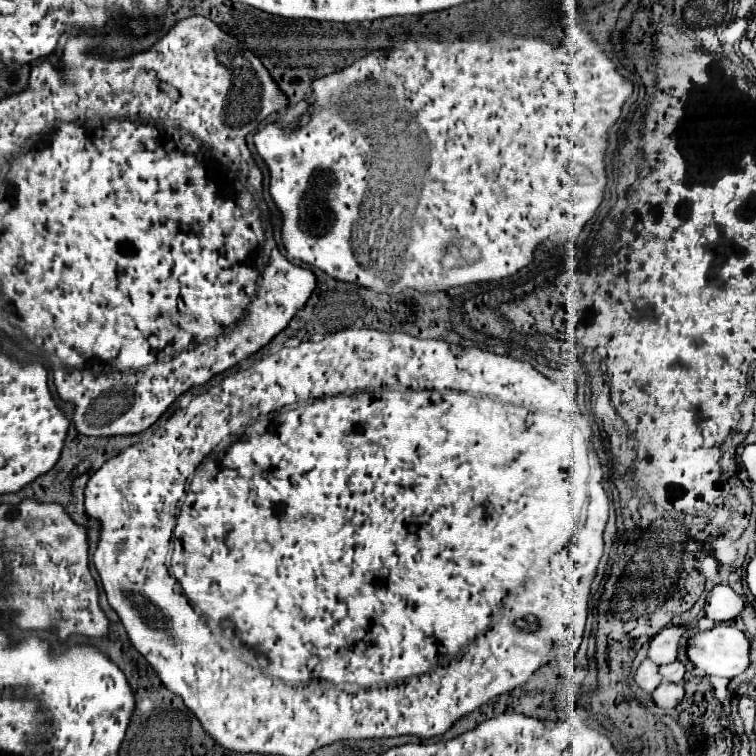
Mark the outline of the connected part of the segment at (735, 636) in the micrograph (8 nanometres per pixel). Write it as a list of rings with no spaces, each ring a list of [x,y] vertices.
[[[715,626],[707,630],[707,634],[695,634],[689,638],[687,656],[693,662],[693,666],[707,676],[735,678],[749,666],[749,640],[735,626]]]

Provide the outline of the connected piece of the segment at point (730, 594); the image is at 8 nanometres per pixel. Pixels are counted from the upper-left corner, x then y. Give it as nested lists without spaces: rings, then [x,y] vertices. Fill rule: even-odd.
[[[715,586],[709,590],[705,600],[705,616],[715,622],[727,622],[741,614],[743,598],[737,596],[729,586]]]

